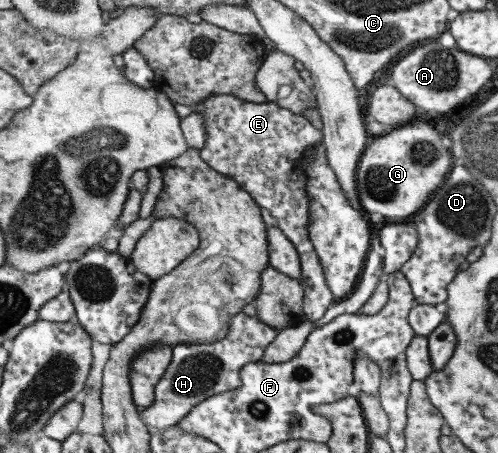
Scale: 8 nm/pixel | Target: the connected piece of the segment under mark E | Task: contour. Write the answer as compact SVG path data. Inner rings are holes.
M218 94L202 98L191 106L183 103L173 103L179 118L188 114L200 114L204 126L204 143L198 149L201 160L219 174L232 178L237 184L249 193L249 196L260 208L269 210L275 218L277 229L281 231L297 251L300 262L298 281L302 286L302 313L307 321L316 321L321 318L329 305L335 302L324 281L324 270L315 254L312 242L309 240L307 219L309 214L308 194L305 188L304 165L301 163L304 150L309 145L315 145L321 140L321 133L305 117L293 114L290 110L277 106L274 102L252 103L242 101L240 98L229 94Z

